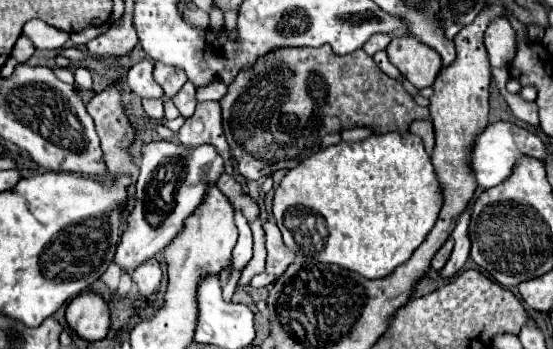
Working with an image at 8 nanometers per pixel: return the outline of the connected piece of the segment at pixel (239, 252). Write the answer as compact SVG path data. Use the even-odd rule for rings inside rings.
M234 210L234 222L238 226L240 238L238 238L238 244L234 248L234 268L232 270L240 270L252 258L252 230L250 230L248 220L242 216L240 210Z

